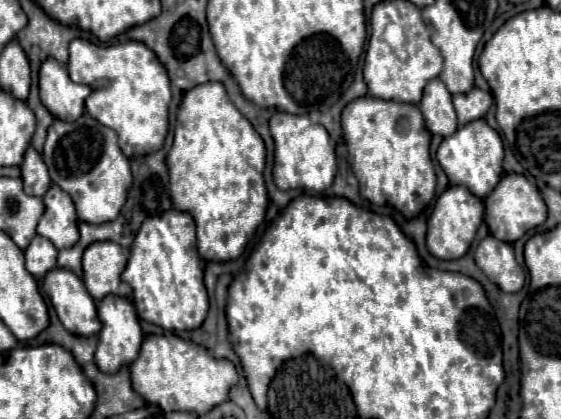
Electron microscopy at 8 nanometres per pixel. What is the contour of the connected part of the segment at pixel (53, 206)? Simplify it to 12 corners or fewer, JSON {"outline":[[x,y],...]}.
{"outline":[[52,185],[36,231],[56,249],[74,245],[78,233],[70,195]]}

